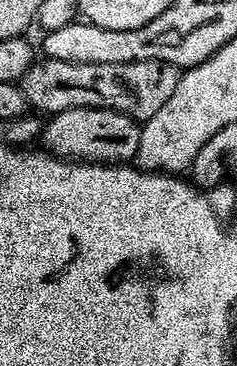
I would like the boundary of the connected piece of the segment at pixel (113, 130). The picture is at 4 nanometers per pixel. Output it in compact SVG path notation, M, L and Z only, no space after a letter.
M70 108L51 115L42 126L42 146L58 158L77 162L128 164L138 152L141 123L117 110L102 108Z

